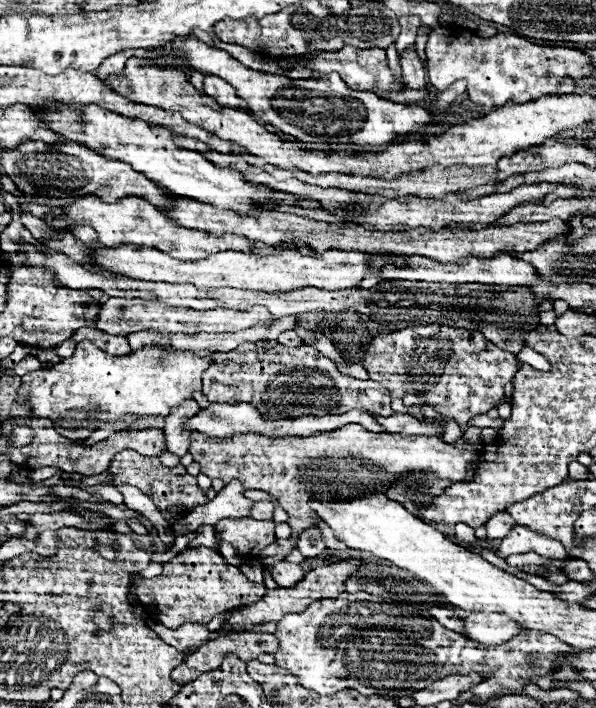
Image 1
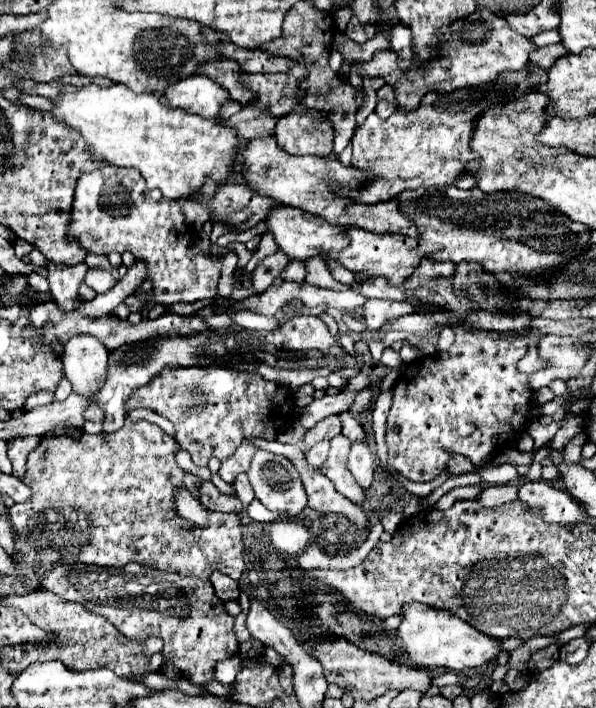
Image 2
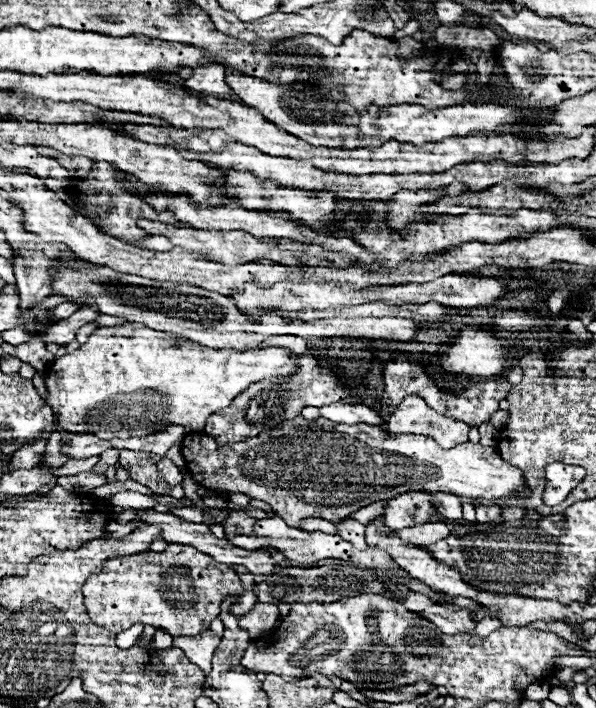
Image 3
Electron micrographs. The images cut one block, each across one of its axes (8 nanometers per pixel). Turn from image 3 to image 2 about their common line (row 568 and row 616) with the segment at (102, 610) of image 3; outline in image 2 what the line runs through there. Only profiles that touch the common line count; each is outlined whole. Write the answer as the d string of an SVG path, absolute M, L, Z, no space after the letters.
M126 564L122 568L102 568L102 566L58 566L56 570L44 574L44 588L62 596L68 602L82 604L92 614L104 616L114 624L120 634L130 640L144 642L148 636L160 636L164 640L162 656L170 662L184 678L192 684L208 684L214 680L214 668L220 660L234 658L238 654L238 638L234 632L234 618L226 612L224 604L216 598L210 580L180 576L178 572L156 570L142 564Z

